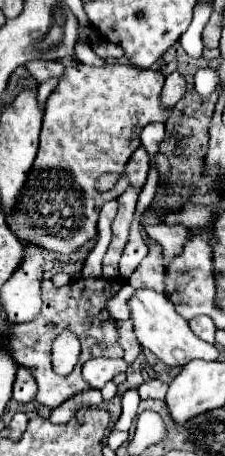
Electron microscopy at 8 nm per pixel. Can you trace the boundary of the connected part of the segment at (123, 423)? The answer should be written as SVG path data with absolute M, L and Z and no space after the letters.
M127 388L127 392L123 394L123 412L119 416L119 420L111 426L111 432L117 432L117 430L129 430L135 416L137 416L137 406L139 406L139 392L137 388Z

